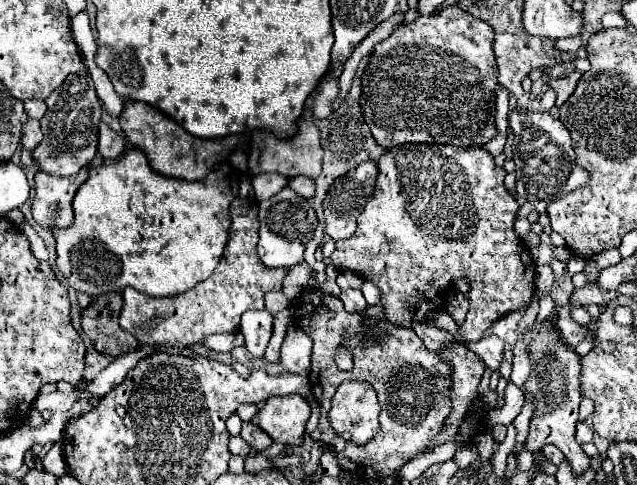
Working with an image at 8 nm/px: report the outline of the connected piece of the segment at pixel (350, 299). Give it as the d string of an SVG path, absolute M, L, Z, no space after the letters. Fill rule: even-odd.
M346 290L338 298L342 300L346 312L364 312L364 308L366 308L366 300L360 290Z

